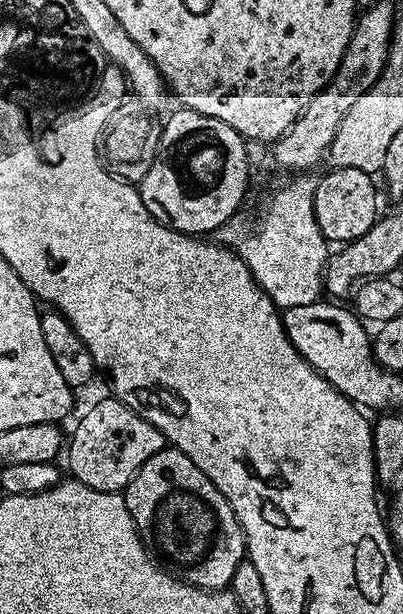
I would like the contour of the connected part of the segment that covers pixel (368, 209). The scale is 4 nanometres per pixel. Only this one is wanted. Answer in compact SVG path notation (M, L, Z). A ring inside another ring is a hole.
M331 168L328 171L328 174L323 179L320 177L315 184L317 224L328 243L346 244L365 236L365 232L375 226L380 213L379 198L375 195L376 179L361 172L361 168Z

